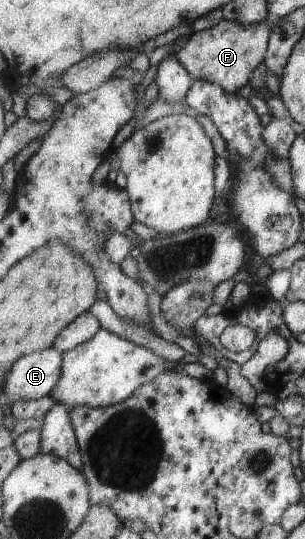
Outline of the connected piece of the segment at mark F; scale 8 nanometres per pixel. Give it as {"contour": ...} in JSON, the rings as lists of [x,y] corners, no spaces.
{"contour":[[[267,17],[260,24],[239,24],[223,19],[209,30],[191,33],[176,52],[178,60],[195,80],[208,80],[222,86],[229,94],[236,95],[240,88],[251,83],[256,68],[267,60],[274,23],[272,17]]]}

